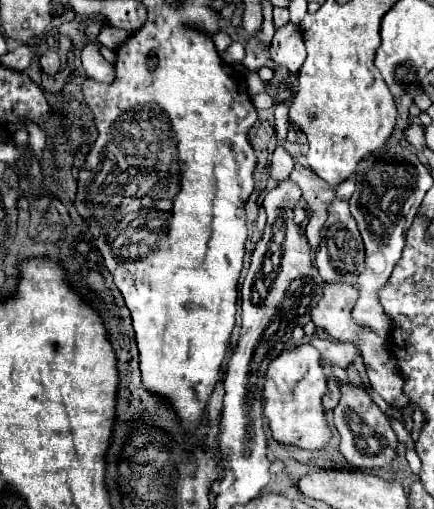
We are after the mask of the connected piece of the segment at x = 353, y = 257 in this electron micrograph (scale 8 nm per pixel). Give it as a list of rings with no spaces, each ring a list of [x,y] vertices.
[[[333,199],[331,205],[327,207],[325,227],[321,229],[321,247],[319,247],[319,253],[315,259],[315,267],[319,269],[319,275],[325,281],[357,283],[357,277],[365,265],[363,259],[365,259],[365,247],[363,247],[357,223],[355,223],[353,215],[349,213],[349,205],[343,199]]]

